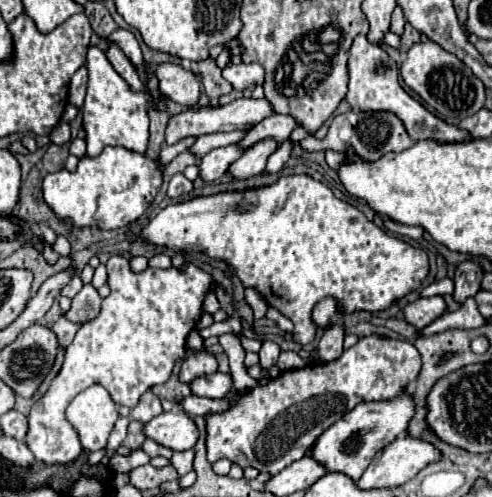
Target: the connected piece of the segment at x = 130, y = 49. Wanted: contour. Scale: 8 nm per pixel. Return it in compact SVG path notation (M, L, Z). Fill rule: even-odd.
M118 28L114 34L110 34L110 36L108 36L108 40L112 40L112 42L118 42L118 44L120 44L120 48L124 50L124 54L130 58L130 62L132 62L134 70L138 70L138 68L144 64L142 50L140 50L138 40L134 38L134 34L132 34L132 32Z

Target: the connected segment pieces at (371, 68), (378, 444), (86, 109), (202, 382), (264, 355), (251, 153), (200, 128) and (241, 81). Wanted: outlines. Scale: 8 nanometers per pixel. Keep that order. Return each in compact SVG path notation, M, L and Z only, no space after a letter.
M358 36L354 40L354 44L350 48L348 70L350 70L350 82L348 82L346 100L352 104L354 110L362 110L362 112L374 110L374 112L396 114L402 120L402 124L404 124L404 128L412 140L436 140L442 144L472 140L470 132L466 132L464 128L446 124L442 118L434 116L418 100L414 100L398 82L396 62L378 44L372 44L366 36Z
M406 388L392 400L362 402L354 410L344 414L334 426L330 426L316 440L310 456L322 462L330 472L344 472L352 480L360 480L374 454L386 448L390 442L394 442L402 432L406 432L412 418L414 418L414 400L406 392Z
M88 46L88 92L82 106L84 128L86 128L86 144L88 156L98 156L106 146L122 146L132 152L146 152L148 146L148 94L134 92L128 82L112 68L106 54L96 48Z
M214 372L210 376L196 378L192 384L192 394L194 396L206 396L206 398L224 398L232 390L232 376Z
M264 342L262 350L260 350L260 368L262 370L270 370L272 366L276 366L276 360L280 356L280 348L274 342Z
M264 138L256 144L252 144L242 158L238 158L232 166L230 172L234 174L234 178L250 178L260 174L266 168L266 160L270 158L270 154L278 148L278 142L274 138Z
M238 98L230 102L228 106L206 106L206 108L190 108L178 116L172 116L166 128L166 144L174 144L180 138L186 136L202 136L202 134L212 134L212 132L232 132L232 130L242 130L242 128L252 128L254 124L270 118L274 114L270 102L266 98L254 100L254 98Z
M228 64L222 76L232 84L234 90L246 90L264 82L264 68L260 64Z

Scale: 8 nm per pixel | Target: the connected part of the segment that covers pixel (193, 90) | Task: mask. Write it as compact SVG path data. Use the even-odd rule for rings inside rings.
M160 64L156 68L156 76L160 80L160 92L182 104L182 106L196 106L200 100L200 78L198 74L178 66L178 64Z

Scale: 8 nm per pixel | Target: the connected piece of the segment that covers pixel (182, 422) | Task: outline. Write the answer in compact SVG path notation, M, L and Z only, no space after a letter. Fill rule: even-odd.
M182 408L152 418L144 430L148 438L172 450L190 450L198 442L198 428Z

